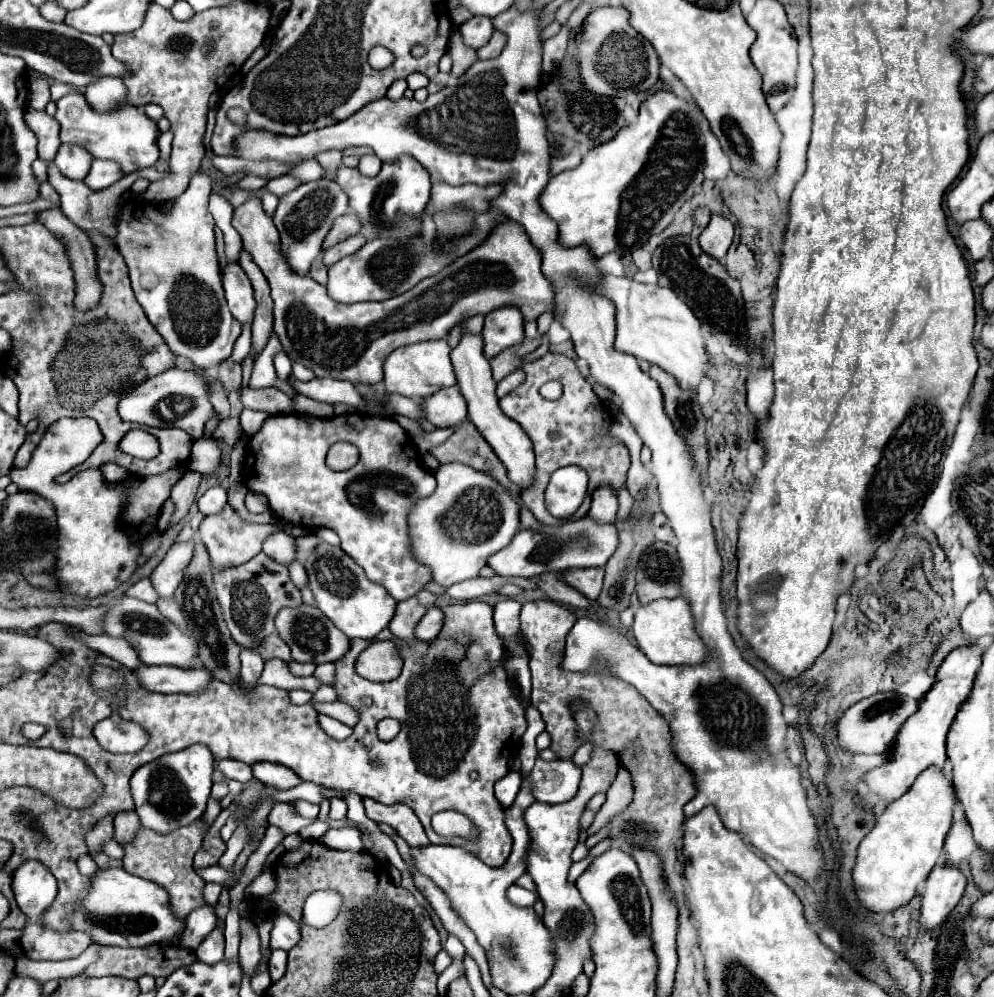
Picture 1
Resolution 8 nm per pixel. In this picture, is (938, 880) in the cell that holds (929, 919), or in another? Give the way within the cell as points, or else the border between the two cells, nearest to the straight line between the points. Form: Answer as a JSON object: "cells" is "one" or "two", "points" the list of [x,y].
{"cells":"one","points":[[942,900]]}

